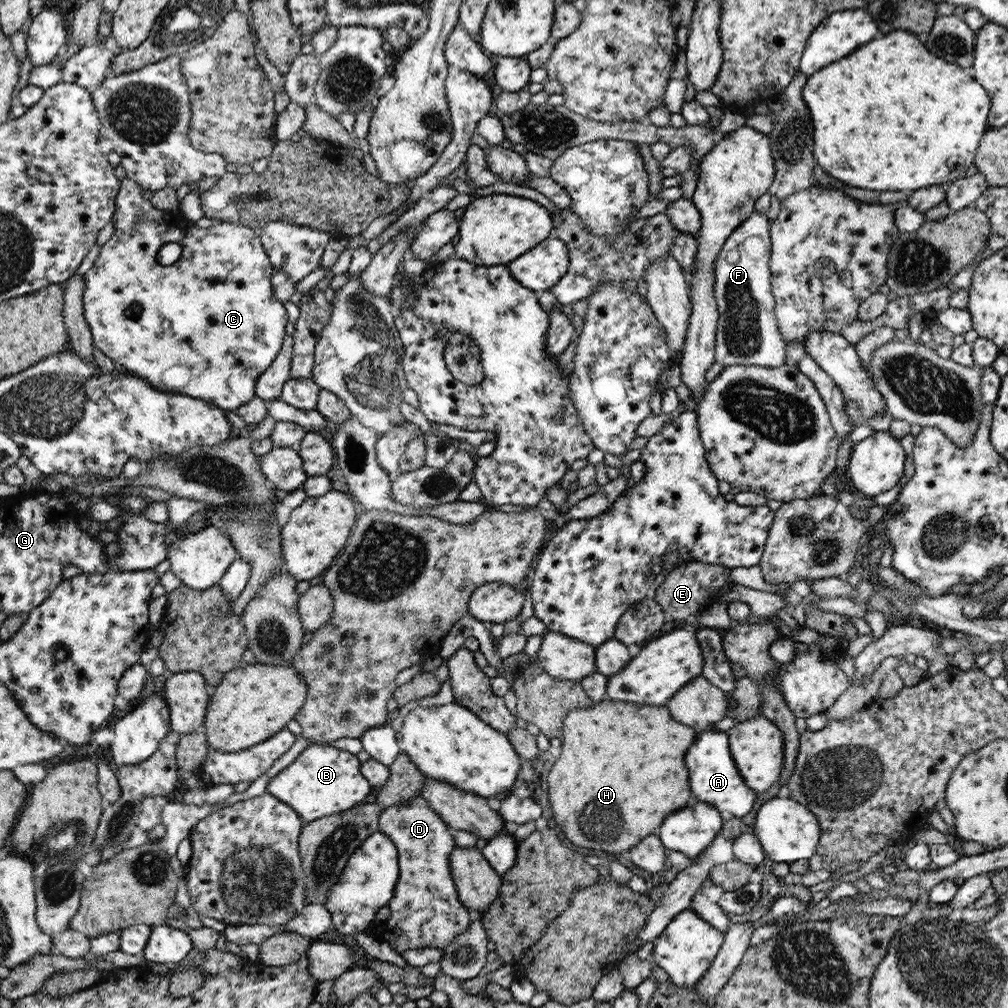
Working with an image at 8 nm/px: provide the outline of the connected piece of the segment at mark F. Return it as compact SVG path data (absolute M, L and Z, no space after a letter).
M754 211L722 245L716 258L714 297L720 314L715 338L715 362L723 367L786 364L787 342L780 336L771 292L771 223L767 214Z

